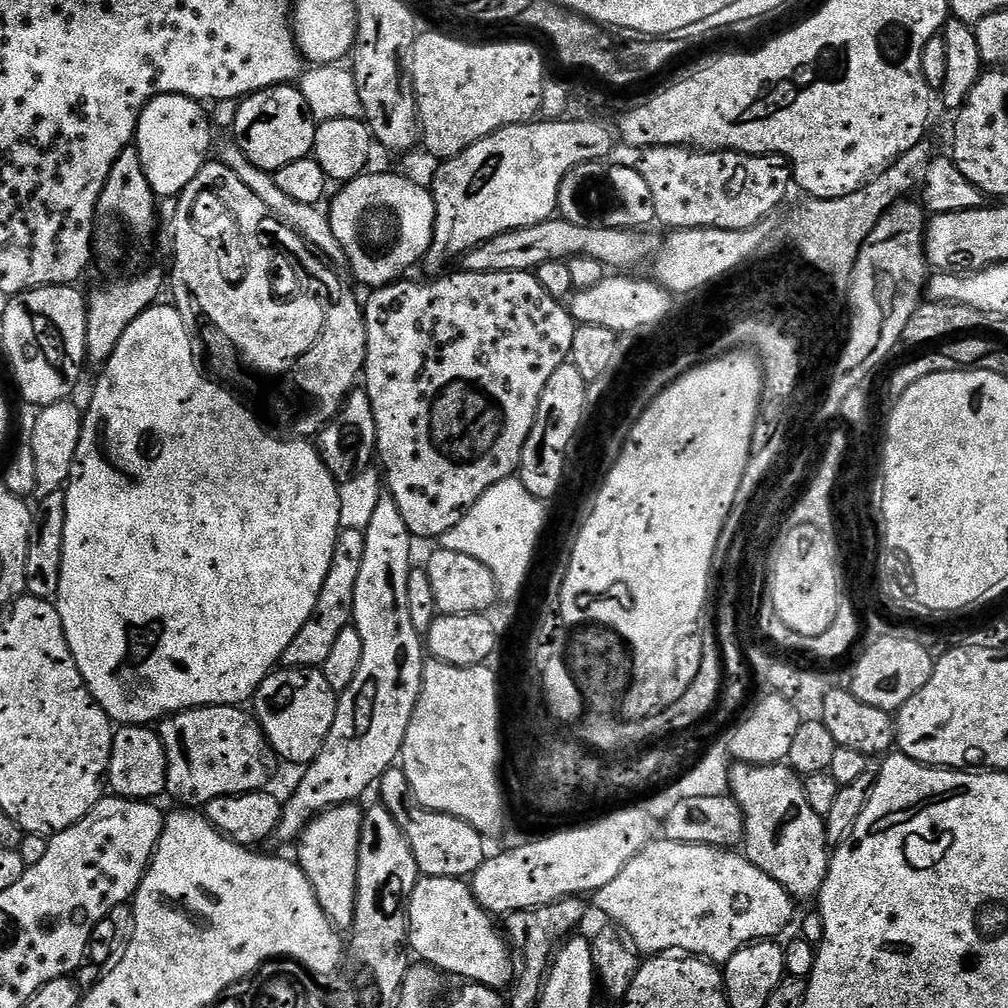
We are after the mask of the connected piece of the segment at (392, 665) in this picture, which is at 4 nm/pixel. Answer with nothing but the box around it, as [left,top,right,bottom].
[274,494,426,845]

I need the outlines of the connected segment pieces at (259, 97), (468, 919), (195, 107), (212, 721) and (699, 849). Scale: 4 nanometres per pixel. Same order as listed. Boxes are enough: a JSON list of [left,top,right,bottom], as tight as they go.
[[232,84,317,172],[406,876,513,990],[134,96,212,197],[158,704,268,806],[594,838,794,966]]

